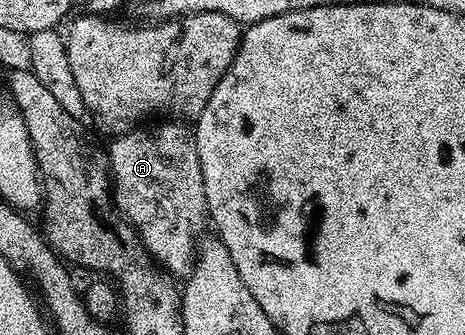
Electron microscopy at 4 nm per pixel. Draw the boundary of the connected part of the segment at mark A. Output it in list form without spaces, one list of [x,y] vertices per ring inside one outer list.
[[[167,119],[131,129],[114,138],[110,145],[109,168],[116,209],[135,228],[156,265],[172,278],[186,278],[197,264],[197,246],[204,236],[203,228],[209,225],[194,128],[178,119]]]

